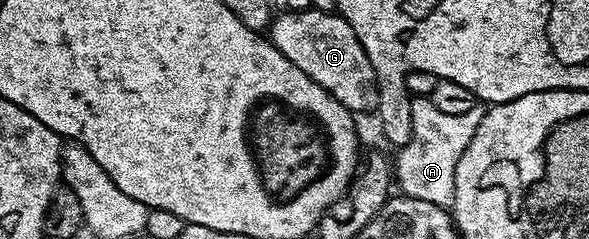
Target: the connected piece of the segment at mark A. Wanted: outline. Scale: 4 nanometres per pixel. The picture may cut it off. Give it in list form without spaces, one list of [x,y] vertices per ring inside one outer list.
[[[428,96],[410,99],[407,104],[407,139],[400,145],[397,164],[395,160],[396,187],[406,196],[448,209],[455,194],[455,166],[459,166],[467,142],[475,138],[482,115],[482,109],[477,106],[467,110],[467,114],[443,114]]]

